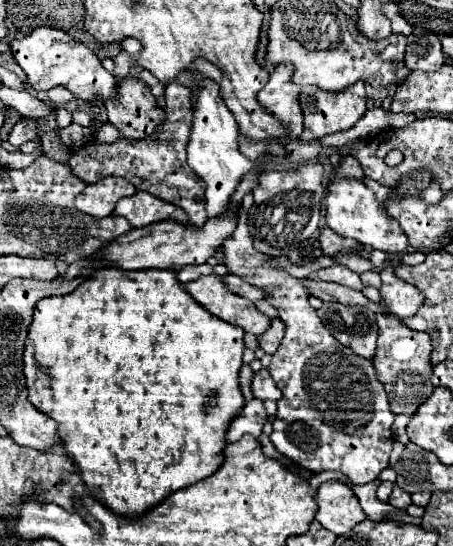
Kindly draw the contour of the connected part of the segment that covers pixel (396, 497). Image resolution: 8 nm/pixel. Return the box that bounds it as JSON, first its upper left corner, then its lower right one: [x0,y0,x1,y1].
[387,488,411,510]

